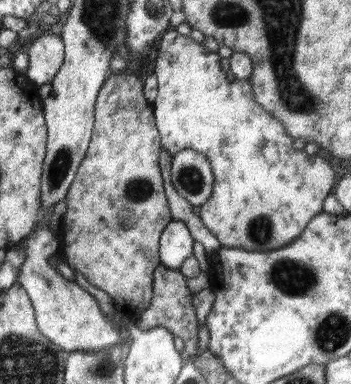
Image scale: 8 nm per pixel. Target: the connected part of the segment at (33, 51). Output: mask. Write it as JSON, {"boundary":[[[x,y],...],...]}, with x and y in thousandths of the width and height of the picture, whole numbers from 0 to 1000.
{"boundary":[[[142,81],[125,86],[80,128],[77,201],[108,227],[148,214],[174,180],[185,120],[174,94]]]}

